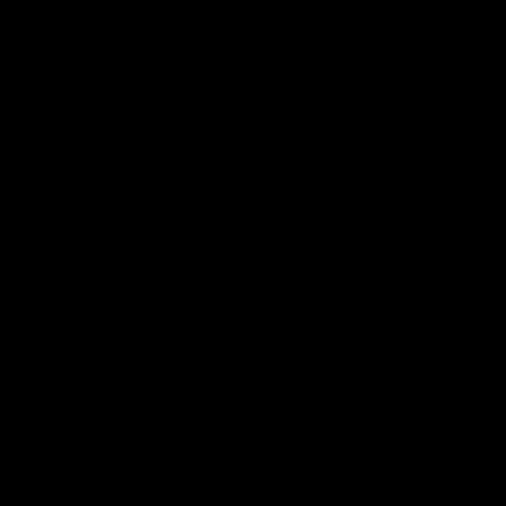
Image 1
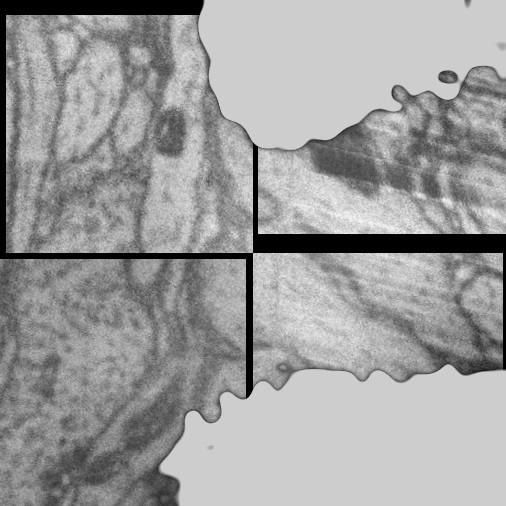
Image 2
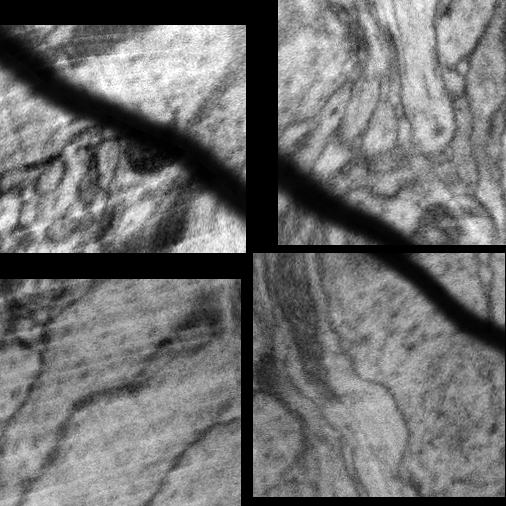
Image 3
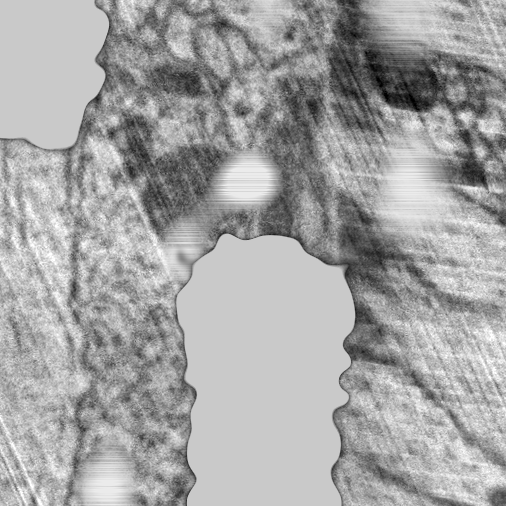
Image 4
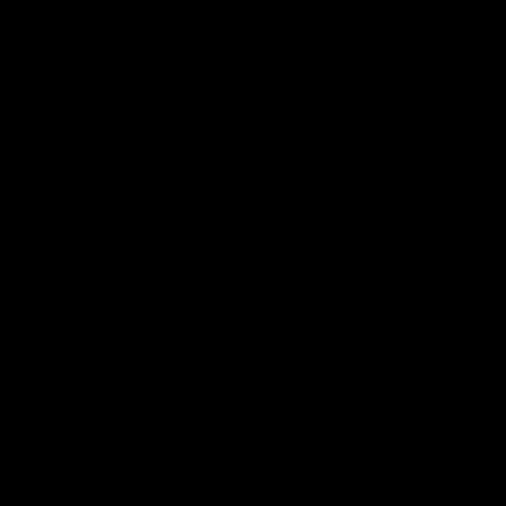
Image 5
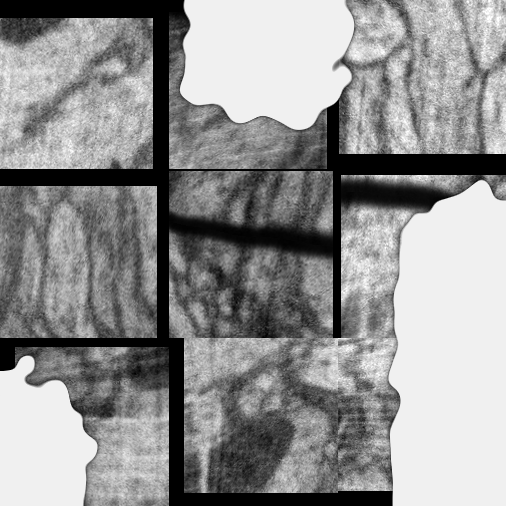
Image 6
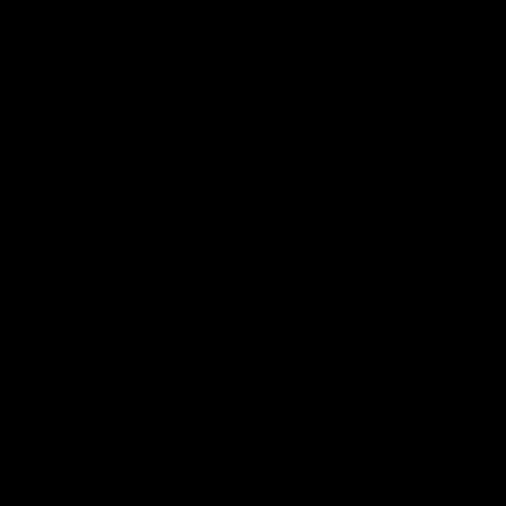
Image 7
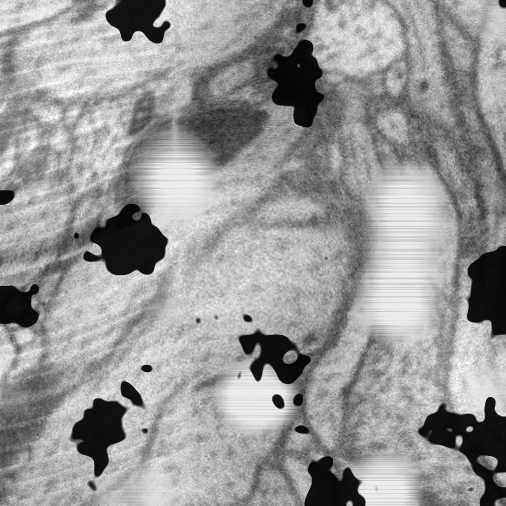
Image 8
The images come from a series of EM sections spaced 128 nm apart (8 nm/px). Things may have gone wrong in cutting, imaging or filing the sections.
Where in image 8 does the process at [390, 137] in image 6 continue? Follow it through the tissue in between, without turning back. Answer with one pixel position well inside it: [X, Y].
[395, 128]

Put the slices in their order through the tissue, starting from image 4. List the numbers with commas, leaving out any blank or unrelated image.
4, 3, 2, 8, 6

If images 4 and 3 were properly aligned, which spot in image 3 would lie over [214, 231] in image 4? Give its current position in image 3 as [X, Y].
[357, 261]

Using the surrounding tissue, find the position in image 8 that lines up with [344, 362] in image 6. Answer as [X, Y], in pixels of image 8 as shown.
[30, 49]

